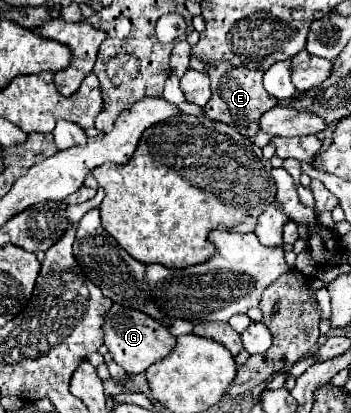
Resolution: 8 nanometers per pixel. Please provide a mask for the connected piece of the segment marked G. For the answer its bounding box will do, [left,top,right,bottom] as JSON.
[105,304,175,374]

